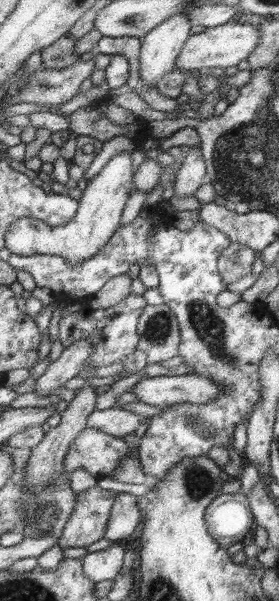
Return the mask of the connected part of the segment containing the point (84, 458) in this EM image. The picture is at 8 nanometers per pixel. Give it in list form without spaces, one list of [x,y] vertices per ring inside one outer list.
[[[86,427],[69,445],[64,474],[70,478],[75,469],[82,467],[98,480],[103,475],[112,475],[125,455],[131,454],[131,447],[132,443],[126,439]]]

